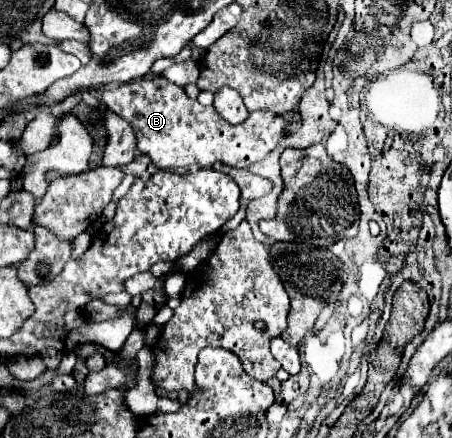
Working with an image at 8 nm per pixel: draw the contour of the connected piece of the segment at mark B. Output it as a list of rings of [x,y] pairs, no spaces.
[[[144,76],[122,86],[110,86],[102,92],[102,100],[106,108],[130,120],[138,138],[138,150],[146,150],[158,168],[206,168],[214,162],[248,168],[272,152],[288,128],[286,118],[270,110],[256,110],[248,116],[234,88],[220,88],[214,94],[214,106],[202,106],[198,100],[190,100],[184,88],[166,82],[162,76]]]

